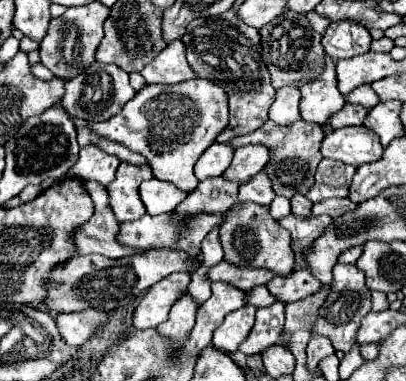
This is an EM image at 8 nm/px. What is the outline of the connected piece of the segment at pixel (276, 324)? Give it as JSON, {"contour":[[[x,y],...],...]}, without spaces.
{"contour":[[[274,302],[272,306],[260,308],[256,312],[256,324],[250,332],[250,338],[240,346],[244,354],[262,354],[266,348],[278,344],[278,338],[284,328],[284,302]]]}

